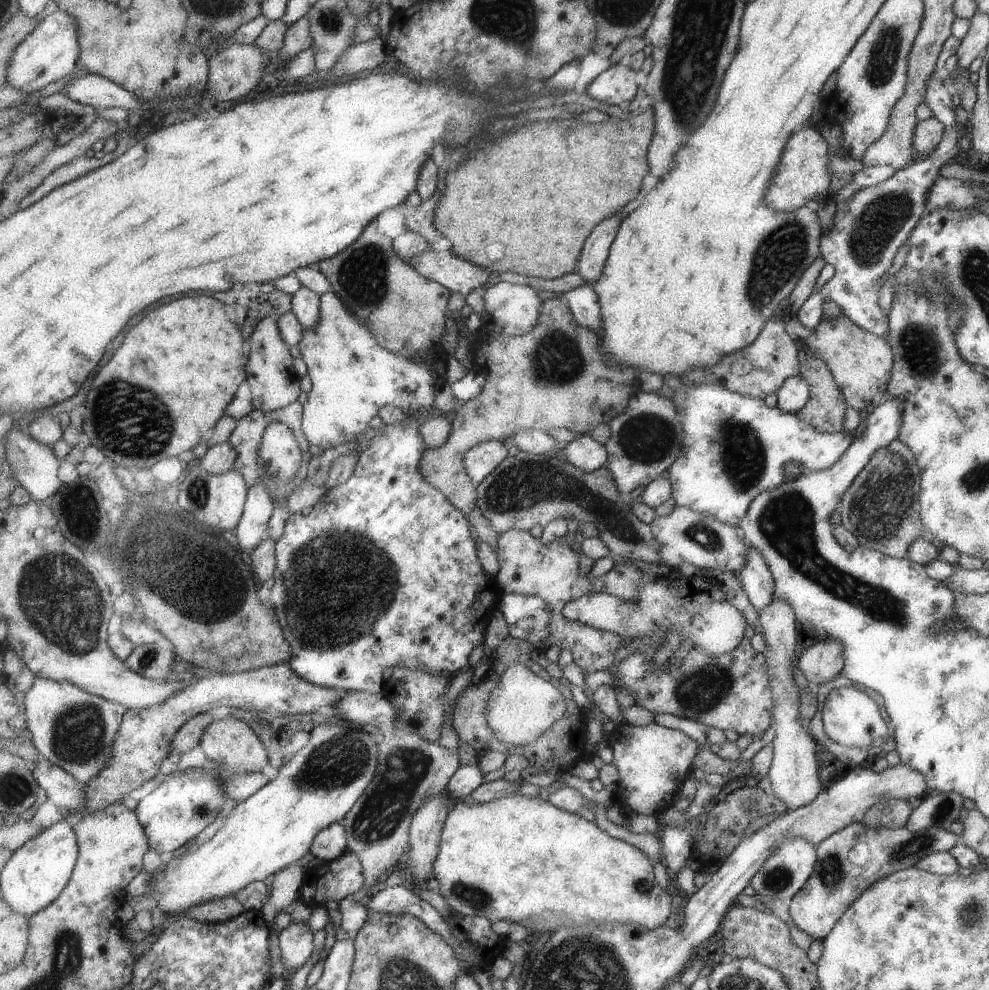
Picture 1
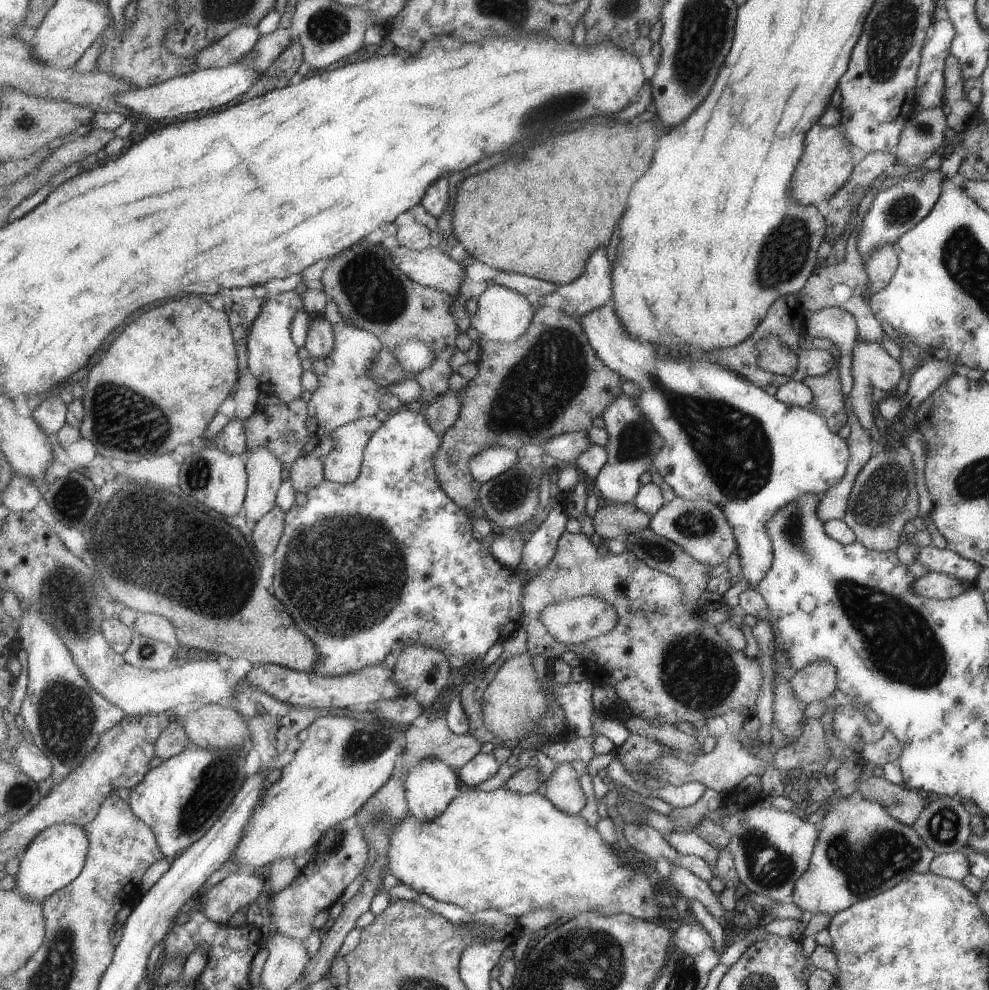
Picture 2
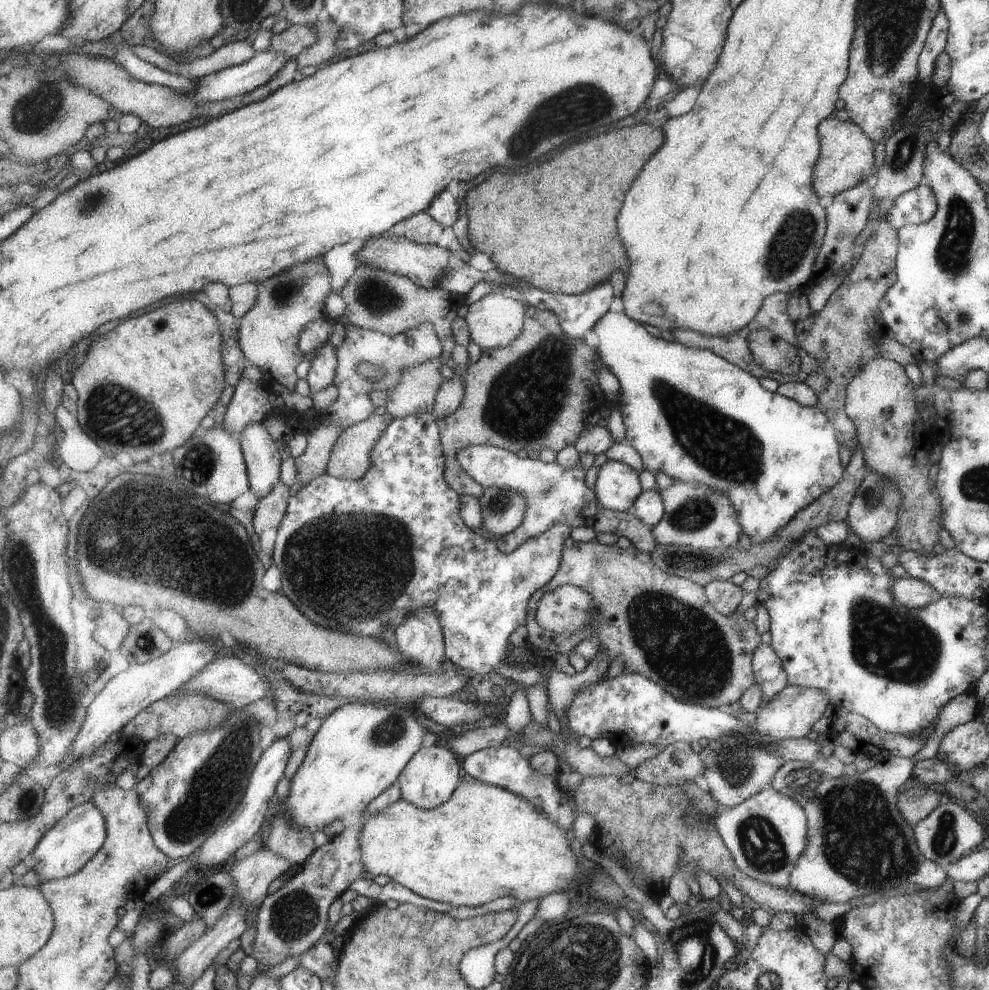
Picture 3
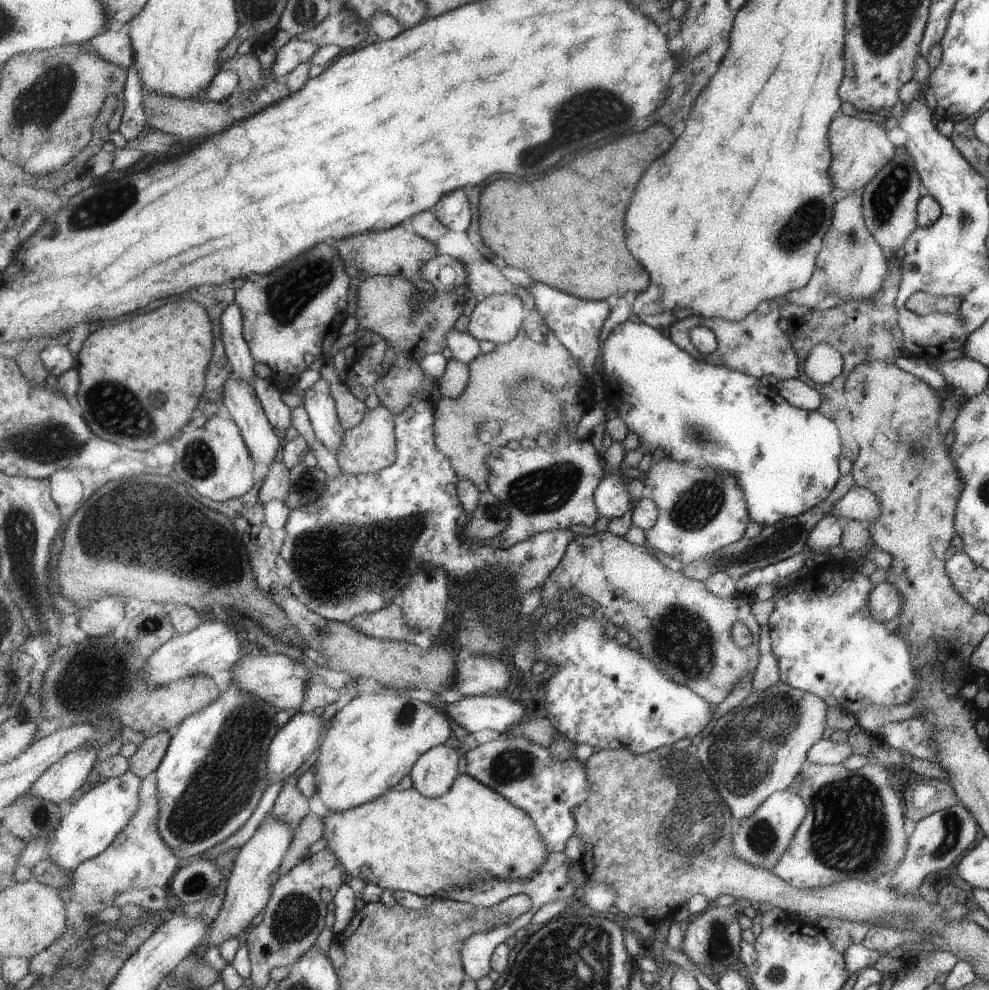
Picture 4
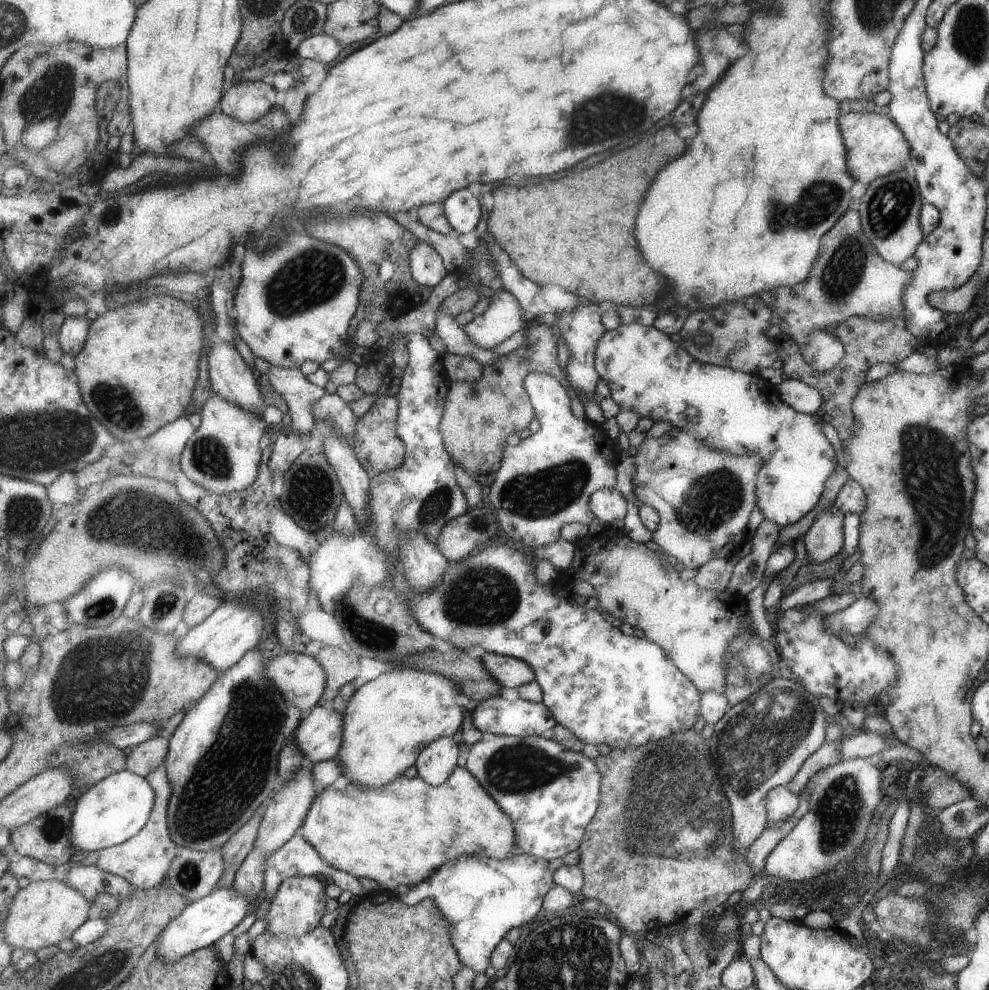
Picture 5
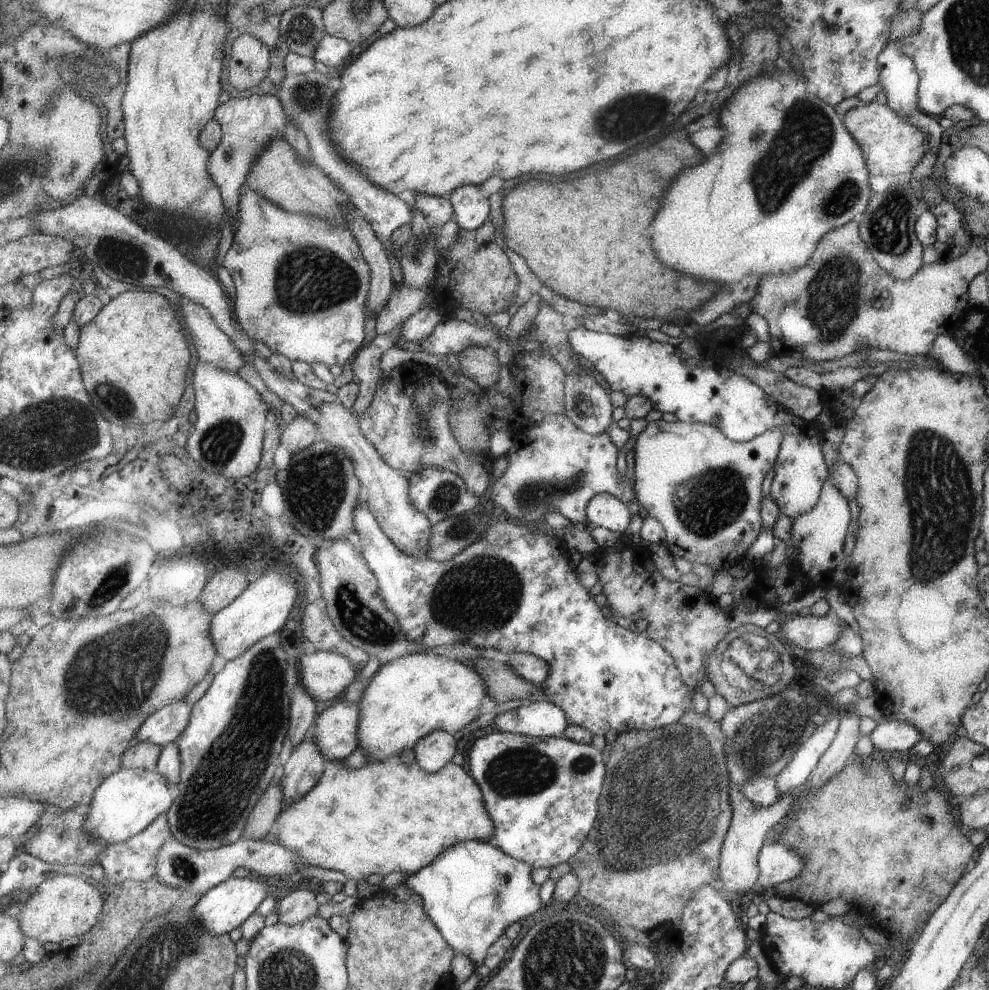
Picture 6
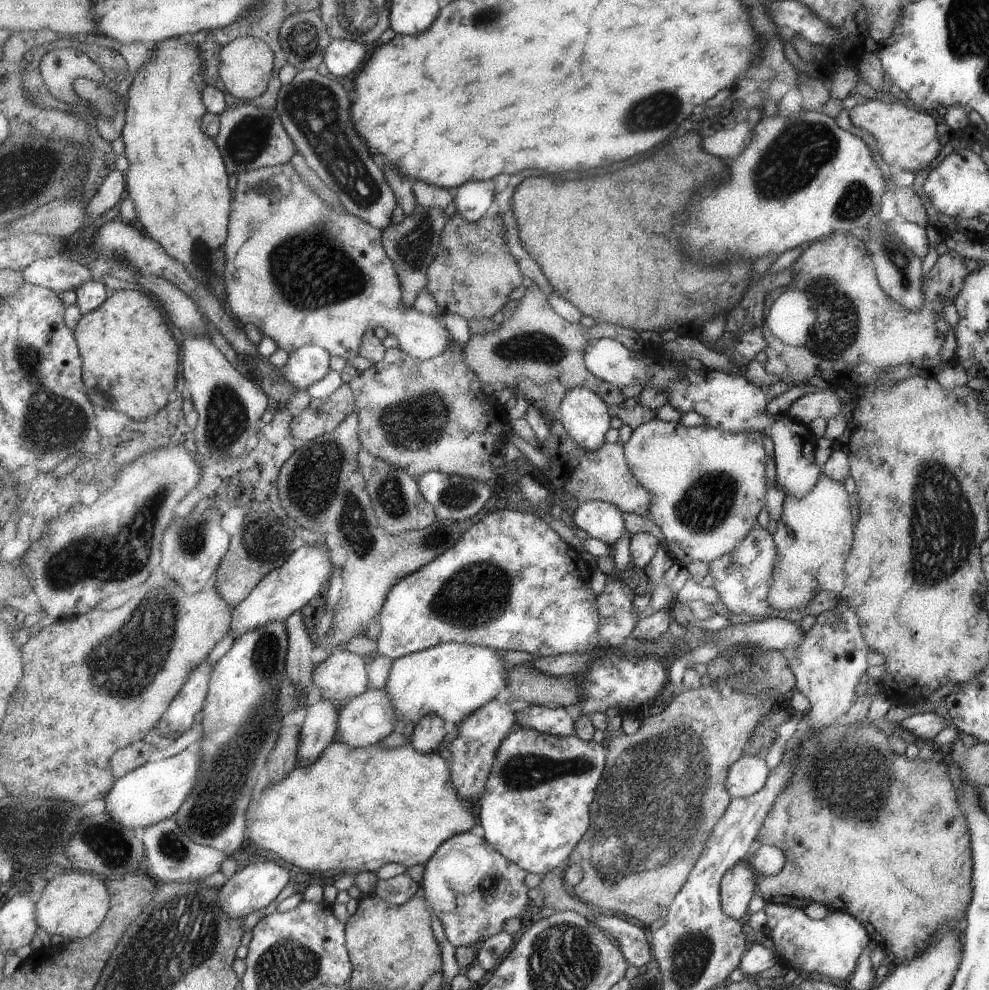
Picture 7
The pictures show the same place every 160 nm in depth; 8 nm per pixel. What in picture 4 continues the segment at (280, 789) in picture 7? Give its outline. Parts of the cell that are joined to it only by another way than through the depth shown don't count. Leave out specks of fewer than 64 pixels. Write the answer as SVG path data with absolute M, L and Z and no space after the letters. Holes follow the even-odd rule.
M468 773L459 774L451 789L444 796L437 796L437 798L428 798L423 792L419 792L419 788L412 787L409 790L393 790L387 791L383 796L375 798L361 806L355 806L350 810L344 812L328 811L327 816L323 816L321 822L323 823L323 836L327 840L327 847L333 850L333 854L337 856L337 860L345 866L348 878L358 877L365 883L372 883L382 889L388 889L390 892L403 890L413 892L418 896L432 896L439 895L443 890L453 890L453 888L475 888L481 886L489 880L531 880L533 876L538 875L539 870L543 864L547 863L549 856L552 854L547 844L543 842L535 822L531 820L531 816L521 808L515 808L513 804L505 796L501 796L499 792L488 788L483 782L476 780Z

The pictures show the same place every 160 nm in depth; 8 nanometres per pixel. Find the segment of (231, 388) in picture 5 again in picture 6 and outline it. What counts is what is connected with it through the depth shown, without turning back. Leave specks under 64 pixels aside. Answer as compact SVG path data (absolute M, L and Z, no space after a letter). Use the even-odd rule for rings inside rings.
M184 298L181 315L201 361L213 363L227 373L237 373L247 363L243 352L235 348L230 336L217 324L212 312L203 305Z

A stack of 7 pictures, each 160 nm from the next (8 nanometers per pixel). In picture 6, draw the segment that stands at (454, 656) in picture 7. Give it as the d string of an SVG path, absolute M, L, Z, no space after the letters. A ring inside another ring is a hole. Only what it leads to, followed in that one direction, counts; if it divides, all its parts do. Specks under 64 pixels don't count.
M427 653L396 658L380 667L359 703L363 714L358 728L359 747L370 754L371 762L379 762L413 750L430 732L463 731L475 720L488 692L482 674L470 662Z

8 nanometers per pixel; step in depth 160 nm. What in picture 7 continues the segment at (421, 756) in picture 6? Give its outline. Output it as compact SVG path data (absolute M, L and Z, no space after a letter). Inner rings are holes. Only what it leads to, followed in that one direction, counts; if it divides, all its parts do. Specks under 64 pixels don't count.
M436 713L428 714L415 724L411 743L419 752L435 753L449 730L450 725L444 718Z

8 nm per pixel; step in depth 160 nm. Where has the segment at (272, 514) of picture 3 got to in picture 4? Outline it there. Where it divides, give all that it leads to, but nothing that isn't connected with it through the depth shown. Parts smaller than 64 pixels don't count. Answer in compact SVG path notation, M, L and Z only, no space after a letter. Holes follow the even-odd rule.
M278 457L274 464L271 464L266 479L258 486L261 502L266 504L271 500L287 501L289 490L291 490L291 468L285 464L285 460Z

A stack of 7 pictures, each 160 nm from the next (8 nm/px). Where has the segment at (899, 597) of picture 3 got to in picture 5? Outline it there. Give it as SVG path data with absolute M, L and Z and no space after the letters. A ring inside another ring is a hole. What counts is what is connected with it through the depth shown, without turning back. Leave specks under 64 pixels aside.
M860 595L859 598L855 599L847 608L842 611L837 611L829 616L827 616L827 628L831 630L831 632L835 633L839 638L843 638L839 636L839 632L845 632L846 634L856 635L857 633L865 632L866 628L872 623L872 620L878 613L879 607L875 602L875 599L871 597L867 598L866 596Z

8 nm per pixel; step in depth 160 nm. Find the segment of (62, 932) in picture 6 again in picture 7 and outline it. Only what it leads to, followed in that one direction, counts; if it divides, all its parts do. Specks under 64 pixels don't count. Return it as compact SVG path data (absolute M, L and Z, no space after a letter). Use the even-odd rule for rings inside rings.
M75 868L52 878L45 886L38 902L38 923L51 936L58 934L68 939L88 937L102 927L110 911L112 896L107 880Z

